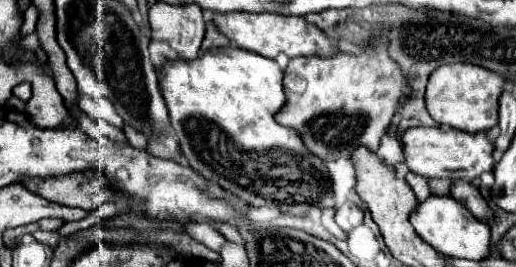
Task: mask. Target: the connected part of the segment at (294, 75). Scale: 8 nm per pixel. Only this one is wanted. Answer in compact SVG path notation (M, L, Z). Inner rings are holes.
M378 39L374 47L360 55L338 53L330 59L296 57L284 71L286 103L276 113L276 121L298 131L306 149L324 163L340 155L350 159L354 149L378 149L378 143L390 127L394 105L408 95L406 79L400 67L388 57L386 41Z

